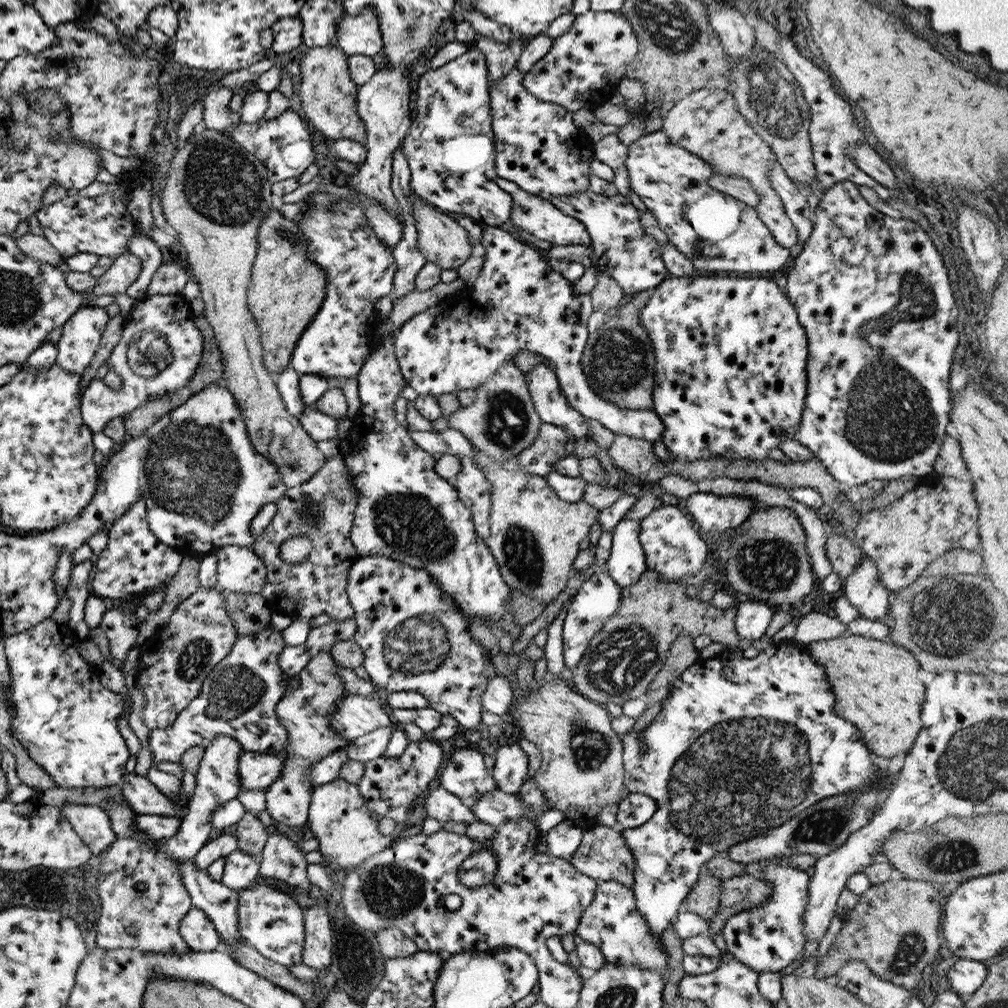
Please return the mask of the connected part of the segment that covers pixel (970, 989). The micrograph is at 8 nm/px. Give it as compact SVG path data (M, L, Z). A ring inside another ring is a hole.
M961 959L947 970L948 988L963 998L972 995L986 978L986 963L971 959Z

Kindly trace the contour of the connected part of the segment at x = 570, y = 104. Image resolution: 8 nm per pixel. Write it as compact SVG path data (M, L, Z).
M588 9L584 14L575 16L568 32L552 40L549 51L522 76L522 86L536 100L558 104L567 112L573 113L583 108L593 111L611 99L636 53L637 40L625 16L619 12L594 12Z

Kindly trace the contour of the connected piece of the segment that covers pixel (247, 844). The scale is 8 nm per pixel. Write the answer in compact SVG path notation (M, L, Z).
M245 811L245 814L234 824L231 831L237 839L237 850L249 854L259 863L269 829L263 826L256 815Z

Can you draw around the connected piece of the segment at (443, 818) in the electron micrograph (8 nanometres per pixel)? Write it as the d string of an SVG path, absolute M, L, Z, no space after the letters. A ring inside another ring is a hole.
M439 786L429 788L427 795L427 800L423 800L426 817L435 818L441 824L451 821L460 827L476 820L467 802L449 794L447 790Z

